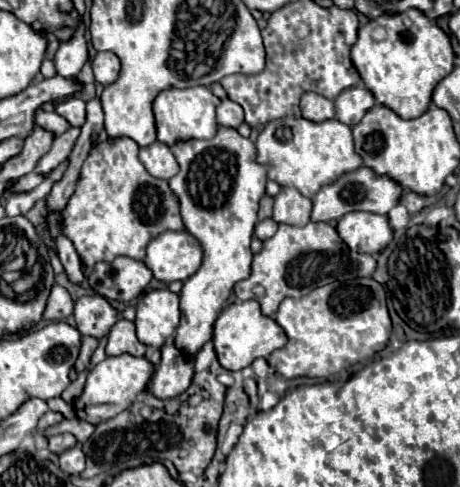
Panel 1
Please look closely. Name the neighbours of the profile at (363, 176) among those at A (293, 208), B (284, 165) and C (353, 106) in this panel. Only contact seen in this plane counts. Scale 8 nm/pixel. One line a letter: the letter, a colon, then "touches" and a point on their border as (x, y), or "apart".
A: touches (311, 210)
B: touches (335, 180)
C: apart

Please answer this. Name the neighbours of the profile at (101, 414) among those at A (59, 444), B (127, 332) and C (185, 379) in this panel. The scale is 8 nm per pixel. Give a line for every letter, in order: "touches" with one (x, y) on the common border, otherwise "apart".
A: apart
B: touches (129, 354)
C: touches (150, 379)

